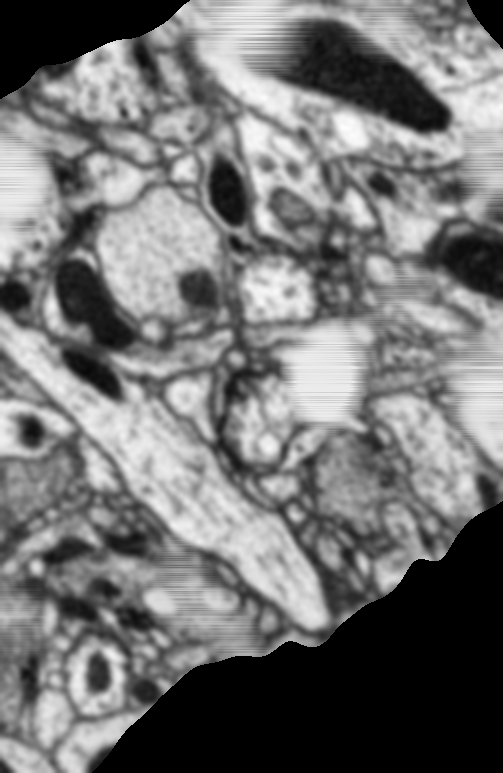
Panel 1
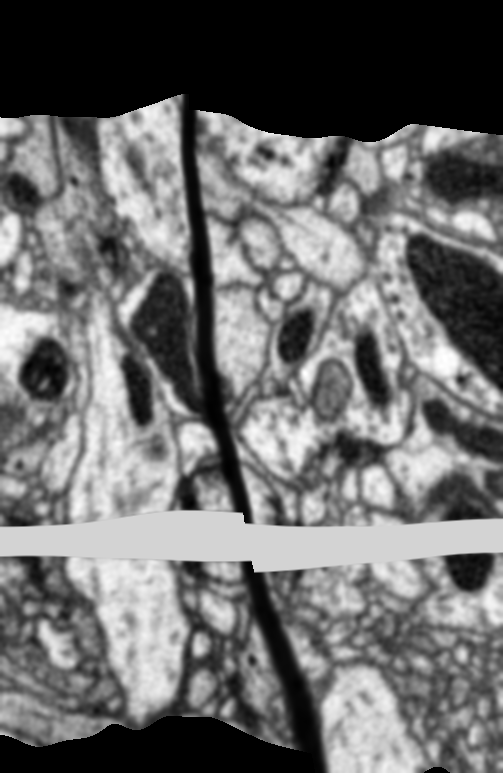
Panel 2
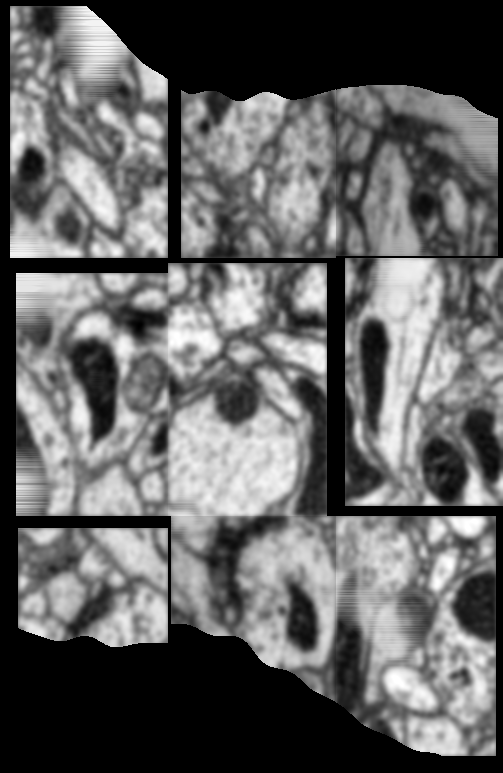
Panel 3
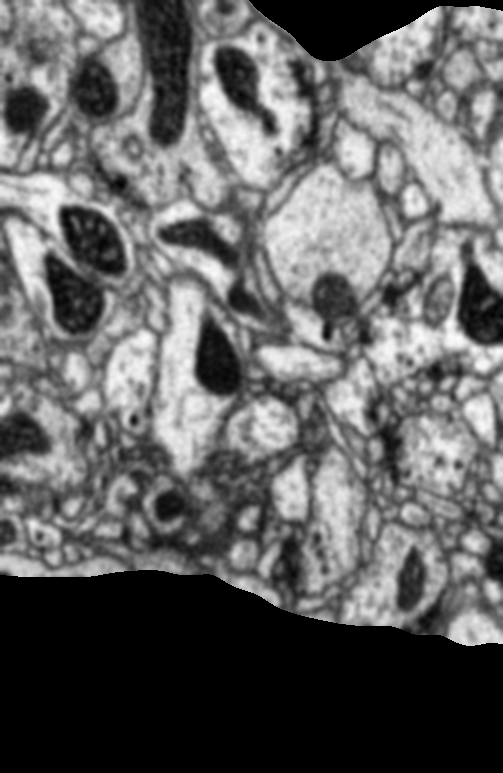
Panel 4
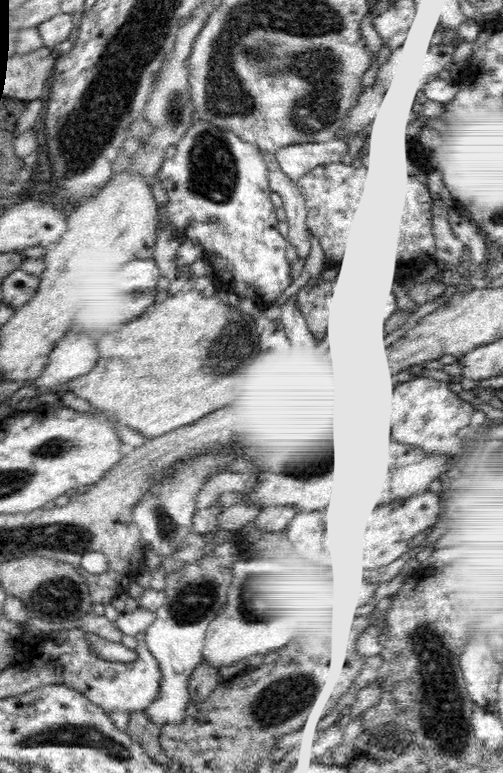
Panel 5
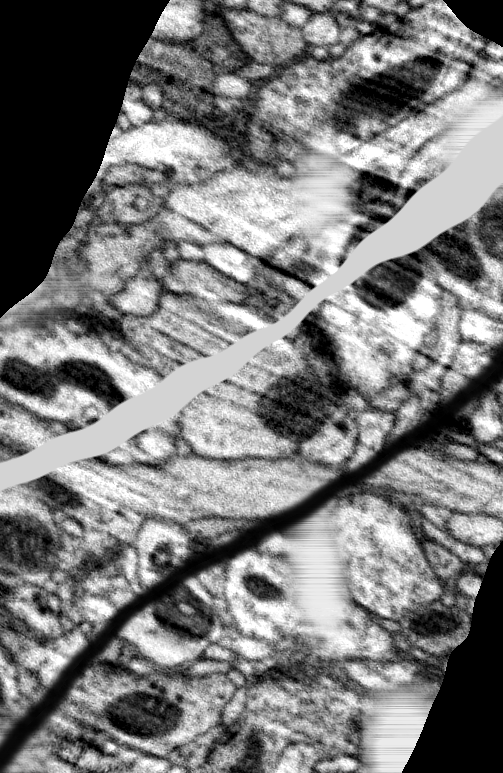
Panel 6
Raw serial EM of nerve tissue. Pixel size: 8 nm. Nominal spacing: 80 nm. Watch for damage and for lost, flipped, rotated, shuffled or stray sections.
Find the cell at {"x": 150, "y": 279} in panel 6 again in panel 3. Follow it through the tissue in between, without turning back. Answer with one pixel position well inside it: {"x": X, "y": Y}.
{"x": 192, "y": 517}

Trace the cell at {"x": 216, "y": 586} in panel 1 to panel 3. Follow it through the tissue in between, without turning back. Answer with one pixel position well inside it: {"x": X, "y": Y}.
{"x": 456, "y": 215}

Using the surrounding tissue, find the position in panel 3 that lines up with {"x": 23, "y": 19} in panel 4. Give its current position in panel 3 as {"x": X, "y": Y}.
{"x": 472, "y": 685}

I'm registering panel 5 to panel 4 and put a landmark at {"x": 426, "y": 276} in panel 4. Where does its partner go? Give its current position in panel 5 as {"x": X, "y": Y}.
{"x": 200, "y": 248}

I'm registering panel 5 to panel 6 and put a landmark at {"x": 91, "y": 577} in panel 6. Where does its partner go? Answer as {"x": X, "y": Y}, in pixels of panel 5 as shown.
{"x": 128, "y": 593}

